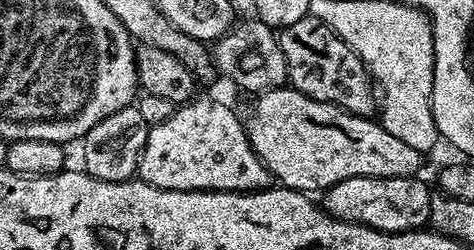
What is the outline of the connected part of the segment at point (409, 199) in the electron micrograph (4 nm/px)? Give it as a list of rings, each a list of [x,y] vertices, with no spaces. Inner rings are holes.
[[[421,176],[413,177],[357,177],[344,179],[324,190],[320,204],[327,213],[331,213],[337,221],[351,221],[357,225],[367,225],[376,231],[385,233],[407,233],[409,229],[421,229],[430,219],[431,186],[422,182]]]

